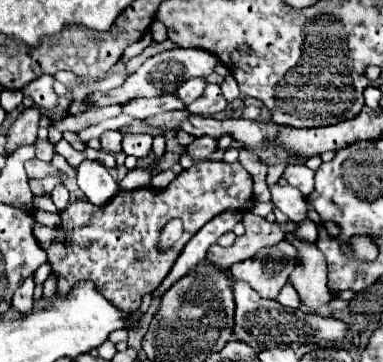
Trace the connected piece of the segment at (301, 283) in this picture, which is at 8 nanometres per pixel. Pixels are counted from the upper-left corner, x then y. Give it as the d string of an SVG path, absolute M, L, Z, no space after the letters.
M287 235L285 240L293 244L299 252L299 264L291 274L291 282L297 288L301 302L307 310L317 310L319 306L331 300L327 288L327 262L321 250L315 244L299 240L294 235Z

